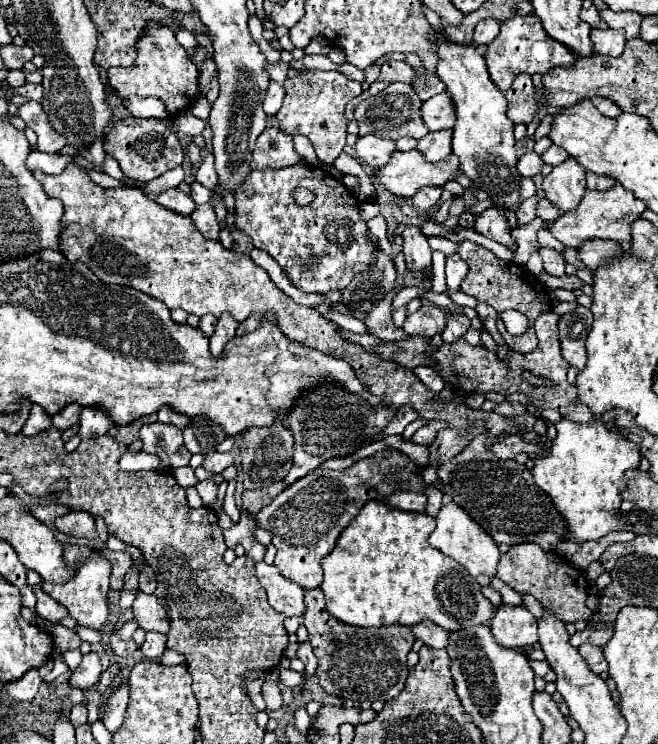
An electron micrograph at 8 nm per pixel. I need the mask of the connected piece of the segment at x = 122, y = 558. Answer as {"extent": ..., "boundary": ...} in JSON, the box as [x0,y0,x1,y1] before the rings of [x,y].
{"extent":[105,550,131,592],"boundary":[[[105,550],[105,558],[113,562],[113,590],[121,592],[125,586],[125,574],[131,568],[131,556],[129,552],[109,552]]]}

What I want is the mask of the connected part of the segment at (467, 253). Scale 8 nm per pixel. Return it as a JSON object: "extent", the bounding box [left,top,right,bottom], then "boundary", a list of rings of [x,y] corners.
{"extent":[459,242,553,322],"boundary":[[[459,242],[459,256],[469,264],[469,274],[461,284],[461,290],[473,298],[477,298],[479,302],[487,302],[495,308],[495,312],[503,312],[503,310],[519,310],[523,312],[531,322],[535,322],[535,318],[543,312],[549,312],[553,308],[549,292],[545,290],[545,286],[537,280],[531,278],[531,274],[527,272],[527,268],[515,268],[513,264],[507,264],[503,260],[499,260],[493,252],[473,244],[473,242]]]}

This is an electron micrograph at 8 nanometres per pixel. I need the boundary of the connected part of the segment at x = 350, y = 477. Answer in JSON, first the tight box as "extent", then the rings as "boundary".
{"extent":[257,450,423,590],"boundary":[[[393,450],[385,456],[375,454],[357,460],[351,468],[341,472],[317,468],[265,506],[257,514],[257,522],[261,528],[273,532],[273,544],[277,546],[275,566],[281,570],[283,578],[297,582],[305,590],[313,590],[319,588],[323,580],[321,558],[335,548],[341,530],[349,526],[365,502],[375,496],[389,496],[401,490],[421,492],[421,486],[423,478],[419,468],[405,454]]]}

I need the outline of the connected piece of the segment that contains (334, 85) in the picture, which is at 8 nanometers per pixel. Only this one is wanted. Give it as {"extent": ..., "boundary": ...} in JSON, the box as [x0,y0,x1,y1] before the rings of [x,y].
{"extent":[277,72,361,164],"boundary":[[[299,72],[285,82],[285,100],[277,112],[277,120],[283,132],[295,136],[307,136],[321,162],[331,164],[345,148],[347,118],[343,114],[345,104],[361,94],[361,84],[349,80],[341,72]]]}

